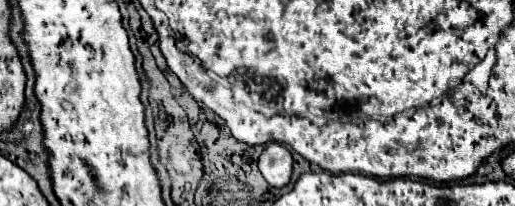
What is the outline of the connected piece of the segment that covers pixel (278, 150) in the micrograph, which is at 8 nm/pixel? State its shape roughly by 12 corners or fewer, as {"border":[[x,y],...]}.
{"border":[[267,144],[259,170],[273,188],[291,180],[293,158],[283,144]]}

